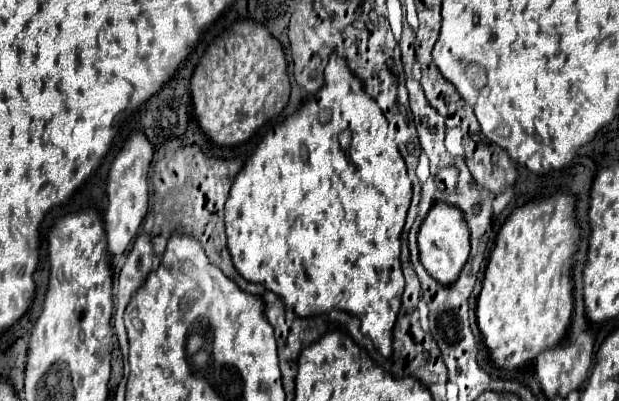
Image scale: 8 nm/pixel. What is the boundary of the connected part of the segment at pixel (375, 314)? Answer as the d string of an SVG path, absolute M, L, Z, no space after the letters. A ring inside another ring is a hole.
M335 53L329 57L327 69L325 69L325 85L323 89L319 89L319 93L315 93L315 97L309 97L295 113L291 113L283 123L279 123L273 129L273 135L265 135L261 139L261 143L255 147L255 151L251 153L251 157L245 161L245 165L241 167L241 171L235 175L233 187L229 191L229 199L225 203L225 229L227 229L227 247L233 259L233 265L237 269L237 273L253 283L263 283L267 289L275 291L277 295L283 297L287 309L293 309L297 315L307 317L307 315L317 315L317 313L327 313L331 309L343 309L349 311L351 315L359 317L361 321L361 333L367 335L375 349L389 357L391 355L391 329L395 325L397 319L397 311L399 311L399 303L401 303L401 293L405 287L403 281L403 273L401 273L401 231L405 225L405 217L407 217L407 209L411 203L411 179L407 175L407 167L405 161L399 153L399 147L395 141L389 139L387 135L387 119L381 113L381 109L377 107L377 103L367 95L363 83L359 77L355 77L349 67L347 61L337 57ZM321 113L329 113L329 121L323 123ZM349 129L351 131L351 143L347 149L341 149L339 145L339 133Z

